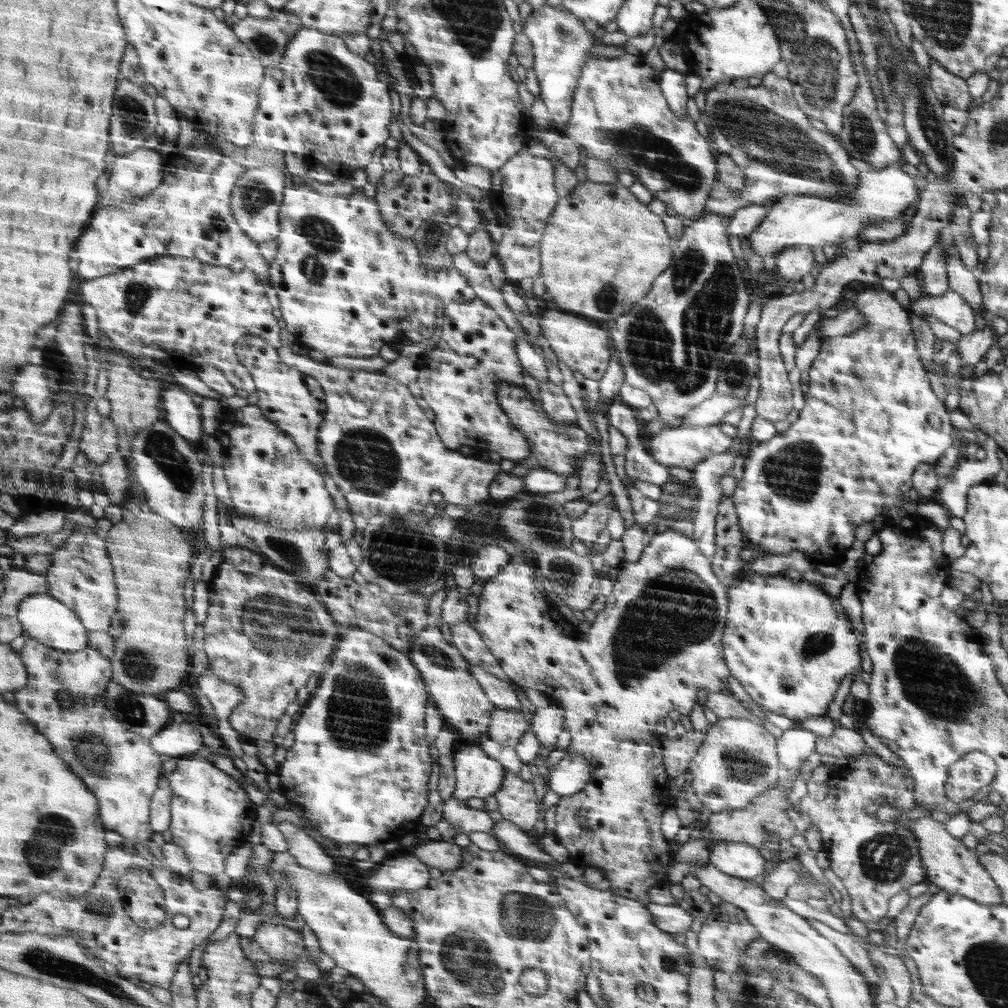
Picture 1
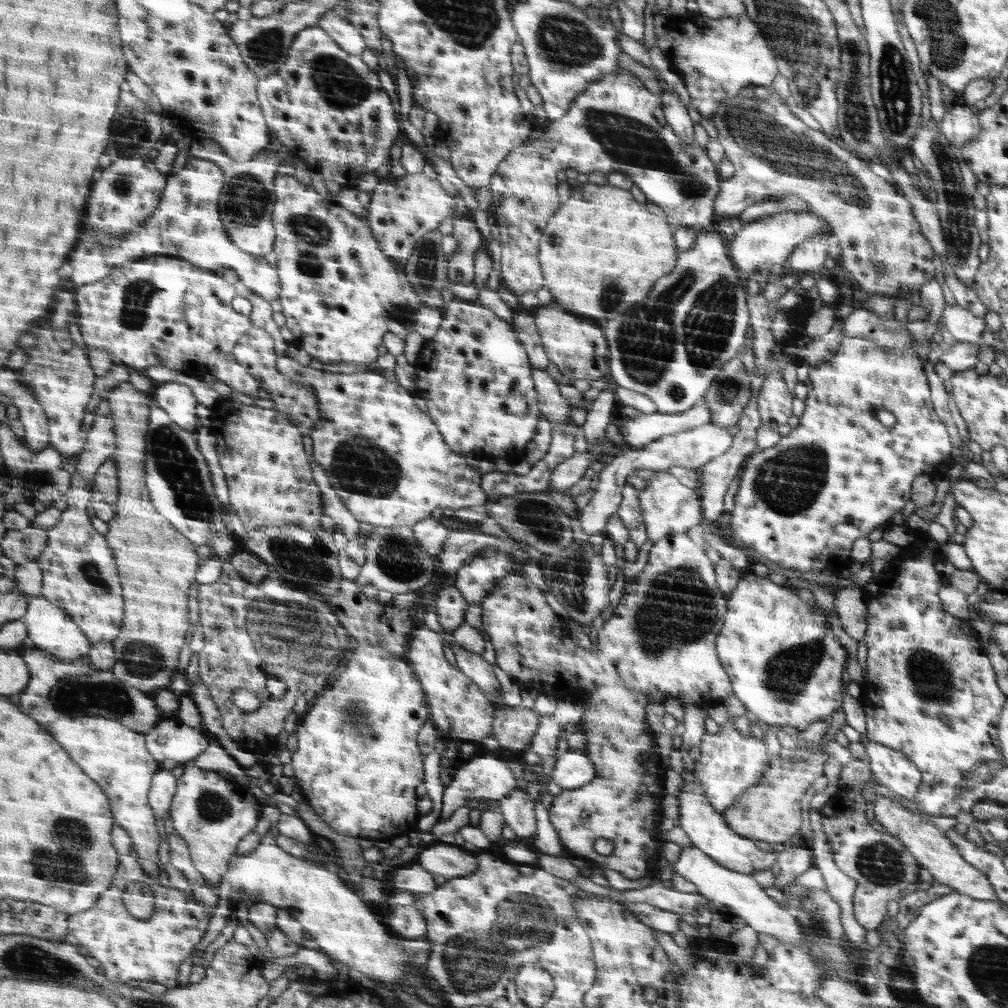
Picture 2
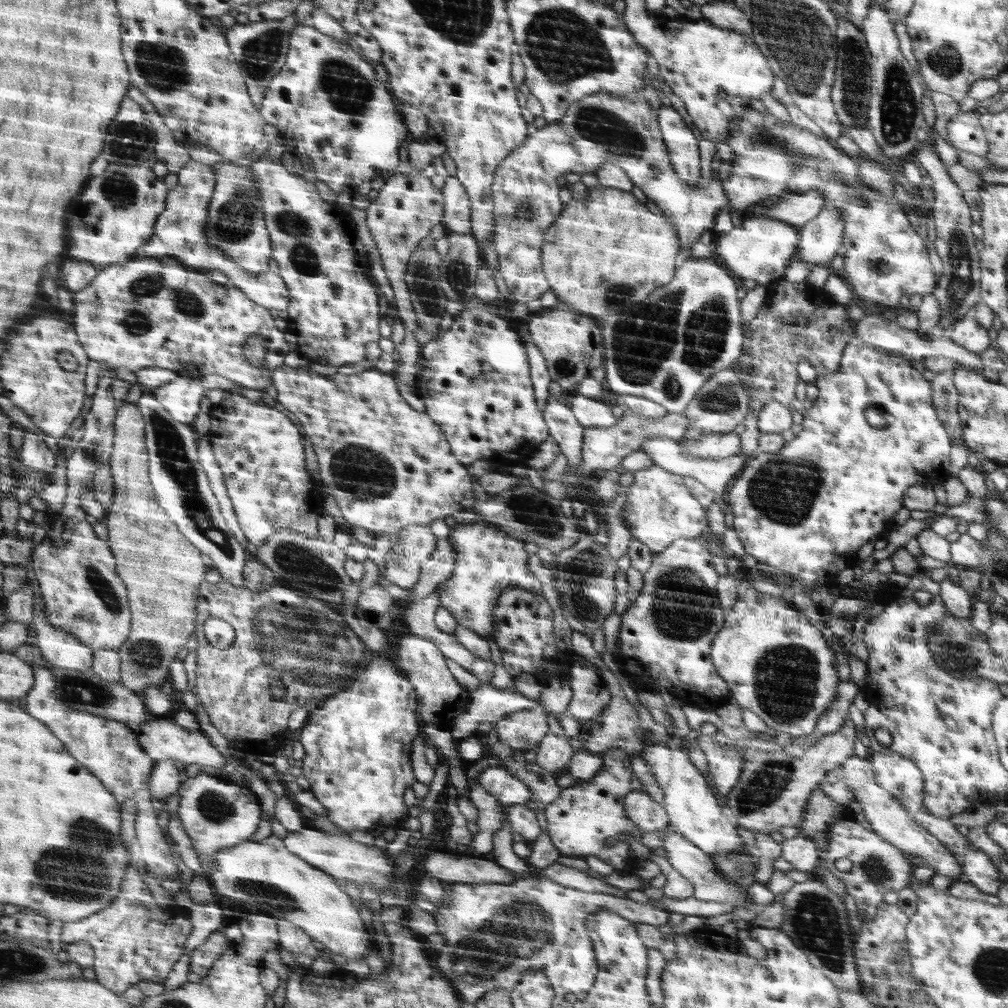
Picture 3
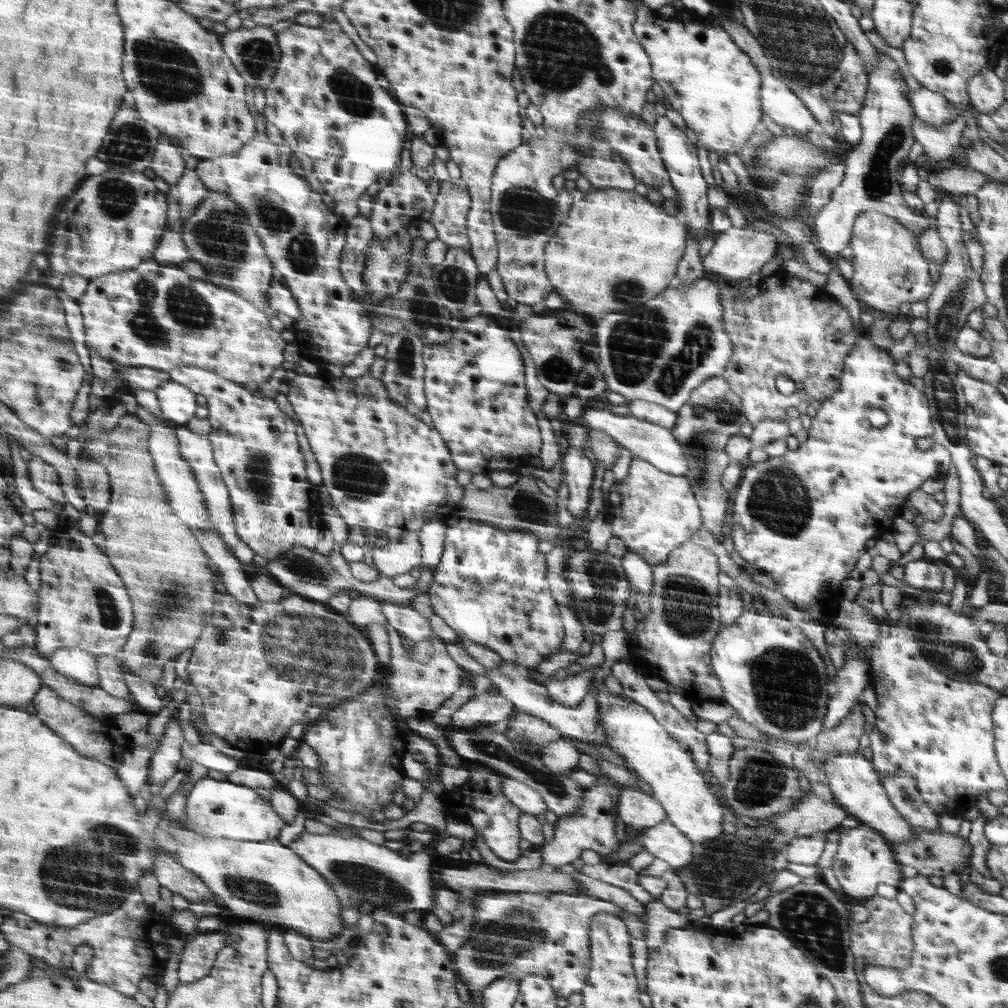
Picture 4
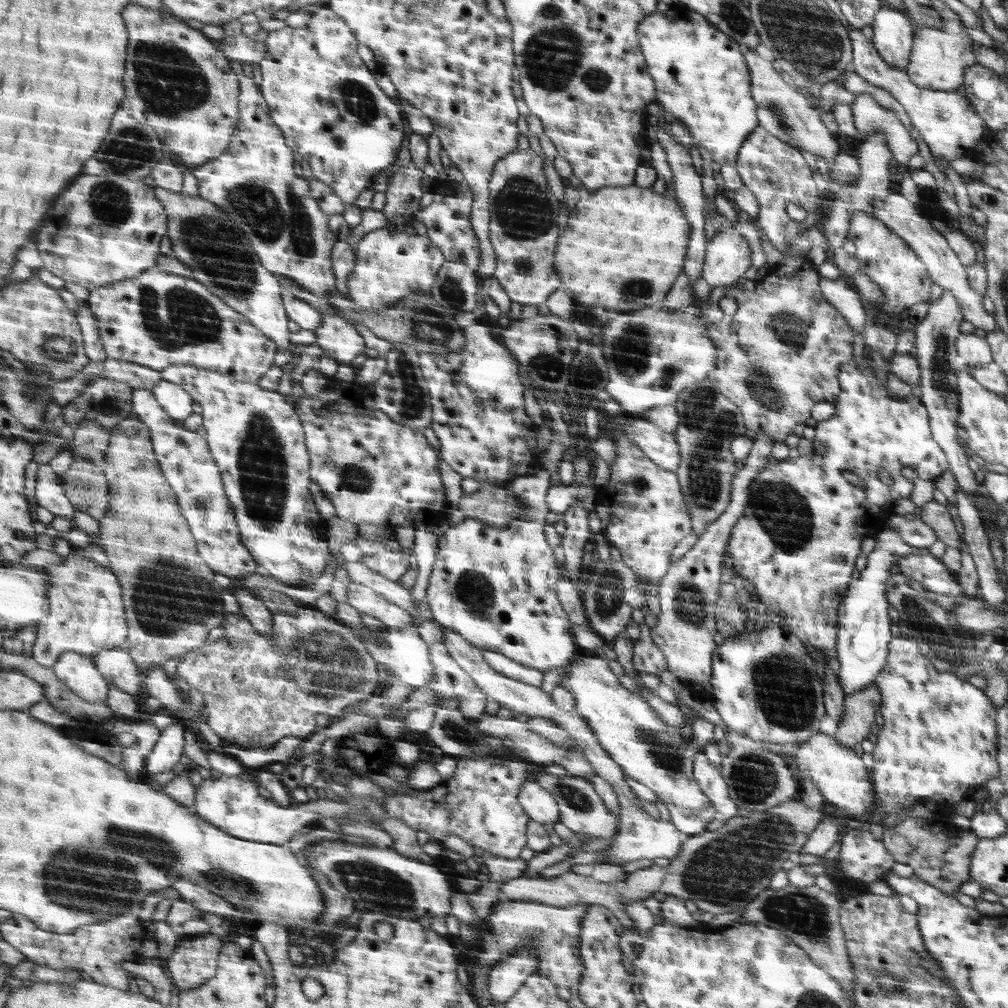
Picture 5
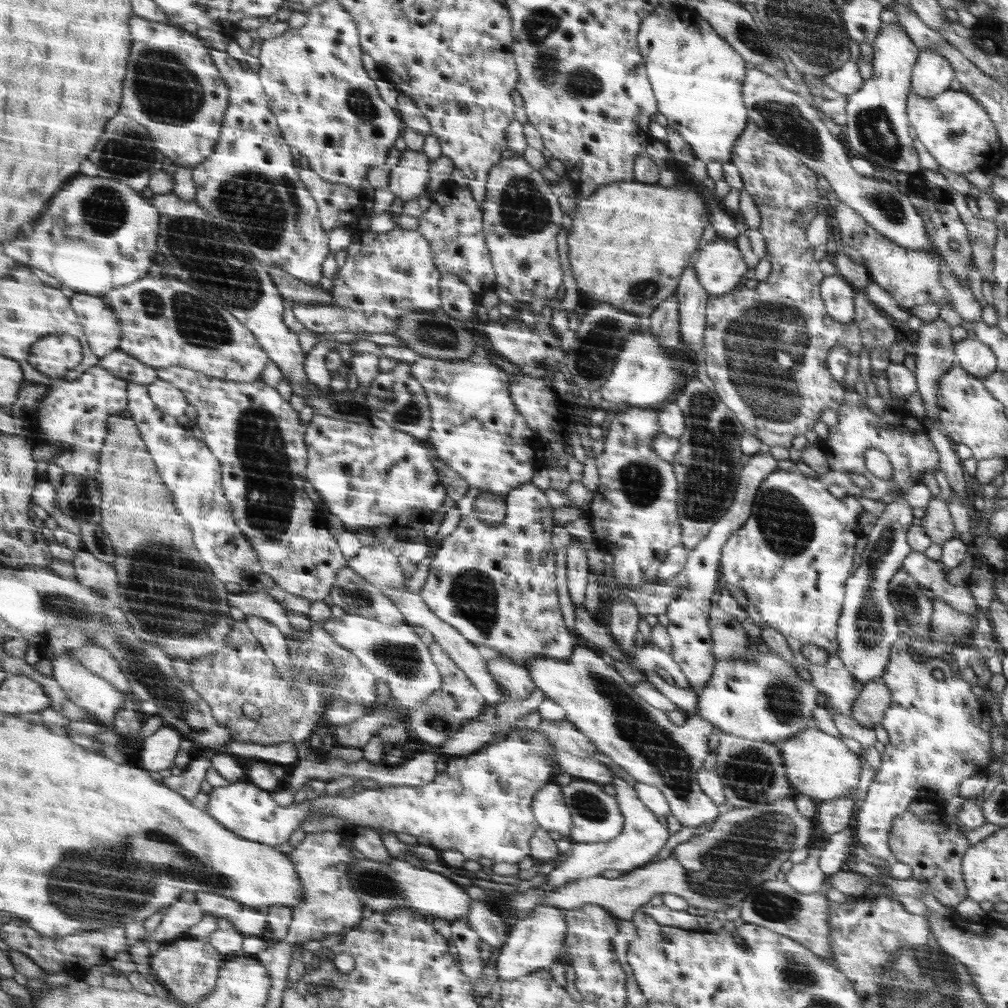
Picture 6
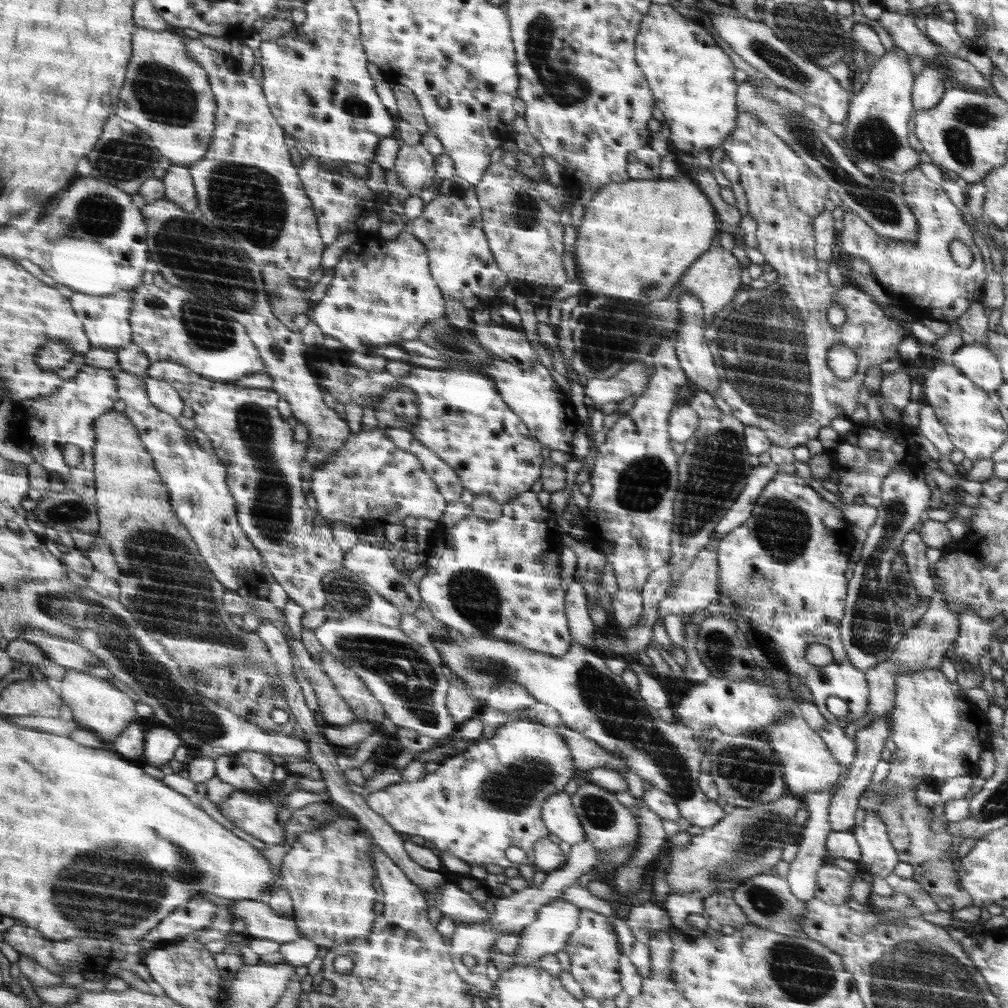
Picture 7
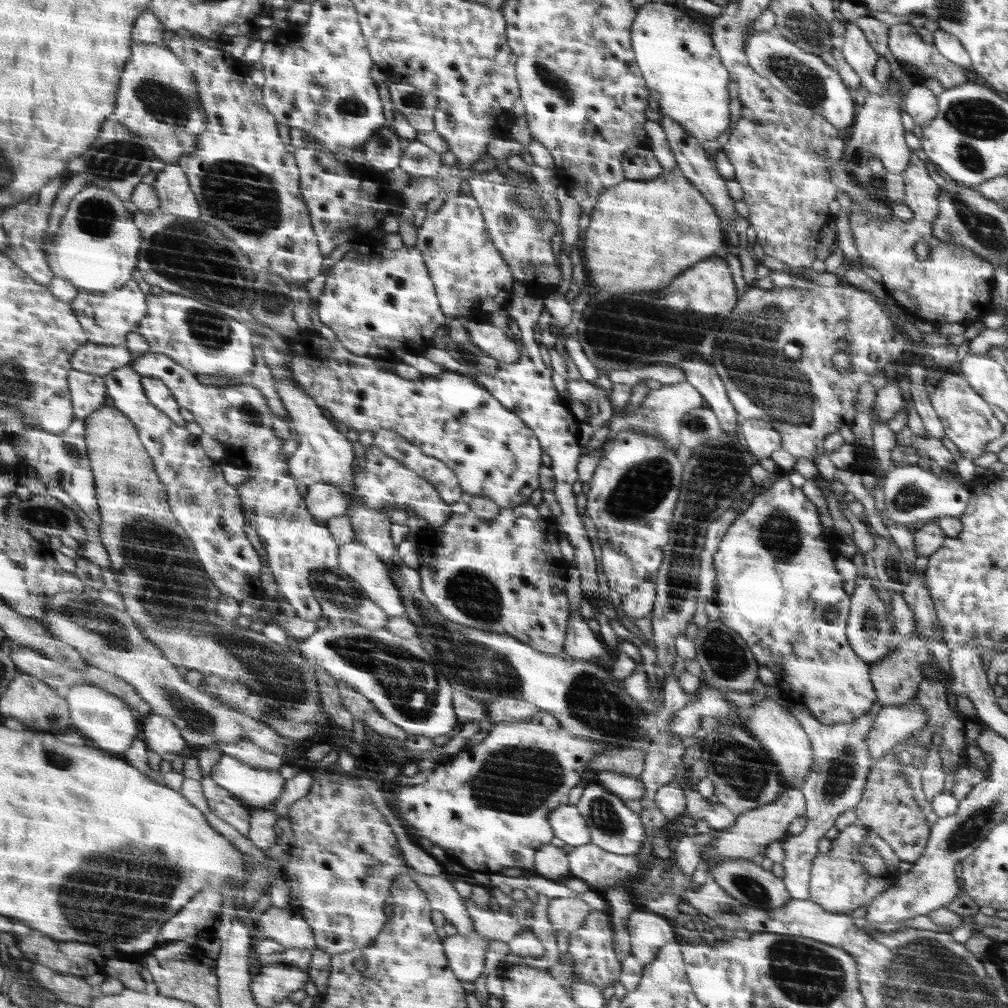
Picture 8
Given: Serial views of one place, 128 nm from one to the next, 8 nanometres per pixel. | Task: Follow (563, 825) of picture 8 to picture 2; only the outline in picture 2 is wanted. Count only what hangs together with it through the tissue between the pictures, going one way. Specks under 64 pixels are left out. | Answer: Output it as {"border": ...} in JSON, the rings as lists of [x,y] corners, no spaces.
{"border":[[[478,754],[459,761],[455,765],[453,772],[452,780],[443,792],[443,805],[437,823],[446,820],[455,810],[458,810],[460,806],[466,804],[470,799],[500,801],[507,798],[515,788],[520,787],[508,763],[495,754]]]}

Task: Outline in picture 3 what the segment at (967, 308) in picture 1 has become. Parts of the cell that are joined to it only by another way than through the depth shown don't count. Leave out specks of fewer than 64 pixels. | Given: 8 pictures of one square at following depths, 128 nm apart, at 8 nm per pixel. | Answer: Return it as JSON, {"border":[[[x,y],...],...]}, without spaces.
{"border":[[[967,313],[964,318],[957,320],[947,335],[956,344],[973,353],[980,354],[991,346],[988,330],[978,324],[973,313]]]}

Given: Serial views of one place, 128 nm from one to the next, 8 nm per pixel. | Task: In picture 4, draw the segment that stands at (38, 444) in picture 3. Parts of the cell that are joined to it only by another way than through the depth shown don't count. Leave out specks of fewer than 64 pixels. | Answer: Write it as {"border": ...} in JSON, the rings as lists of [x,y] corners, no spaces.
{"border":[[[34,454],[28,467],[29,480],[36,490],[52,499],[58,507],[63,508],[68,504],[61,472],[54,465]]]}

